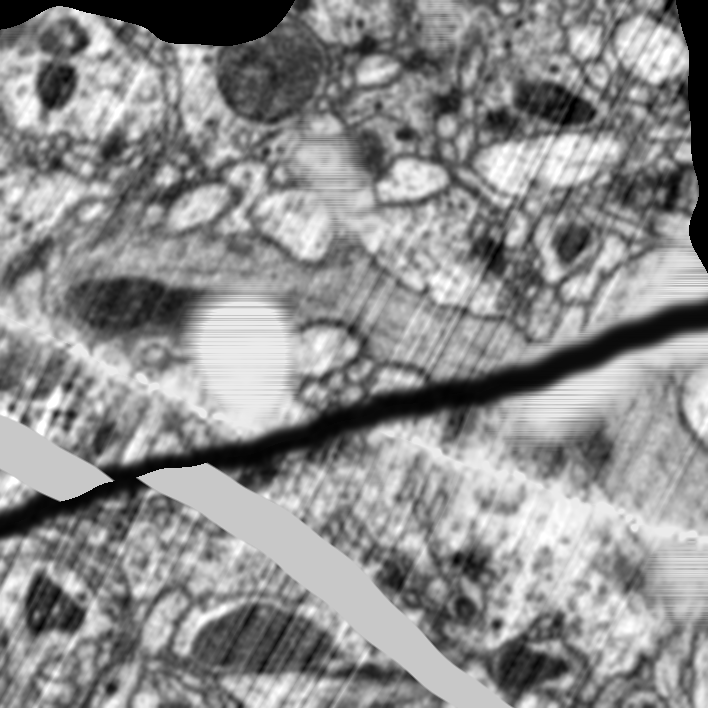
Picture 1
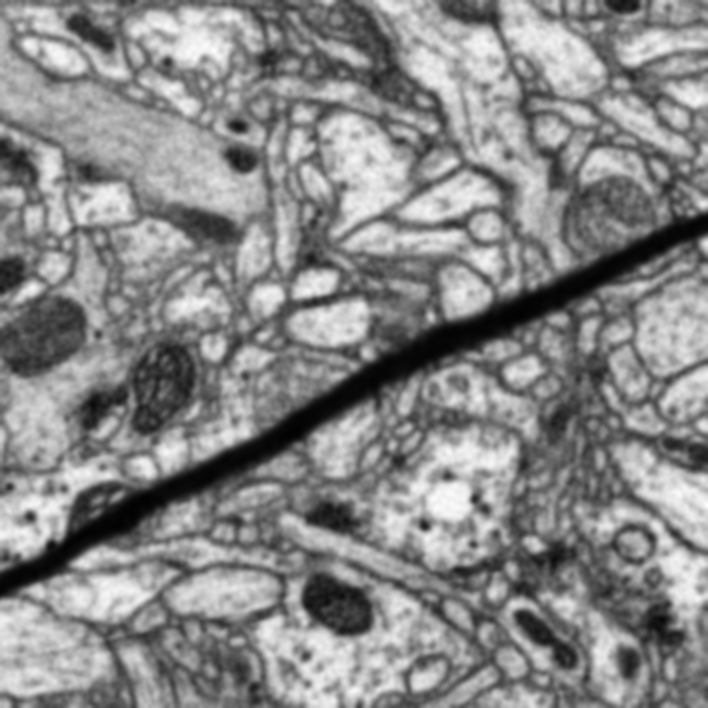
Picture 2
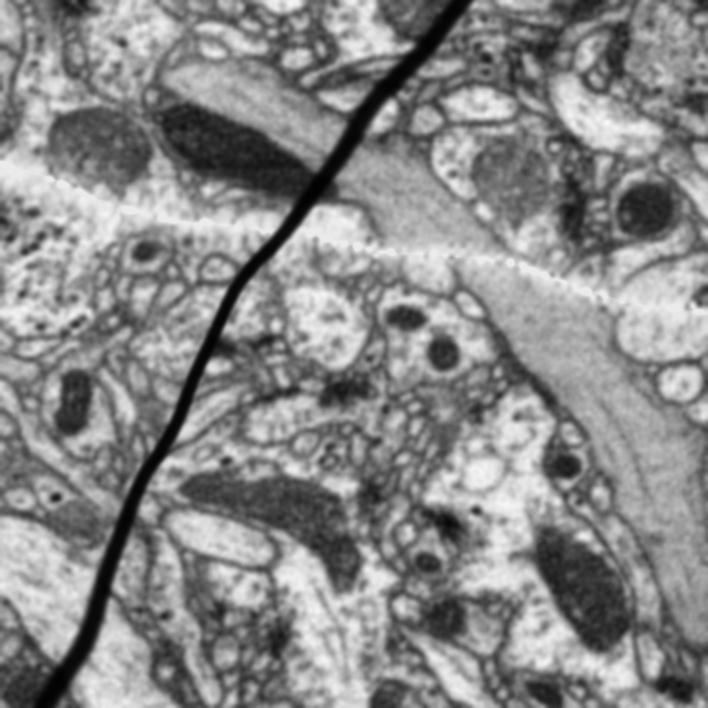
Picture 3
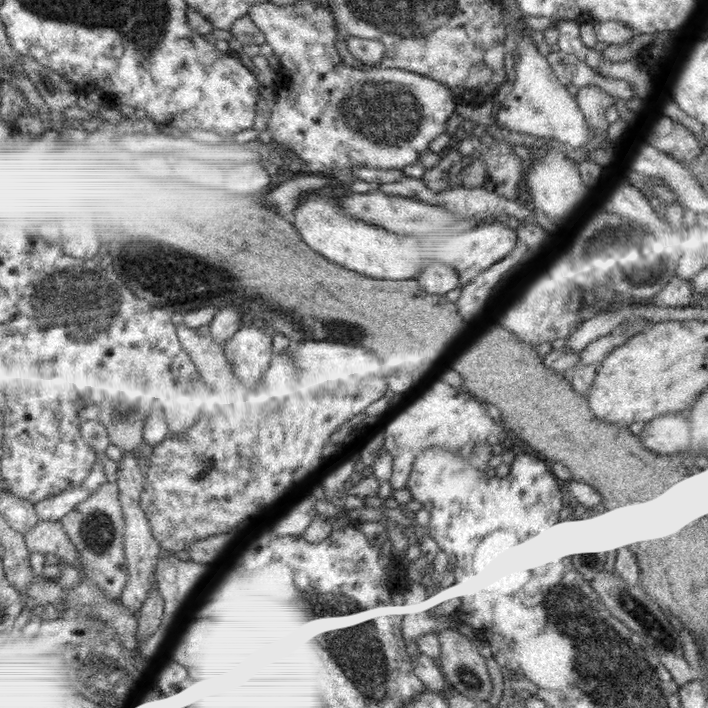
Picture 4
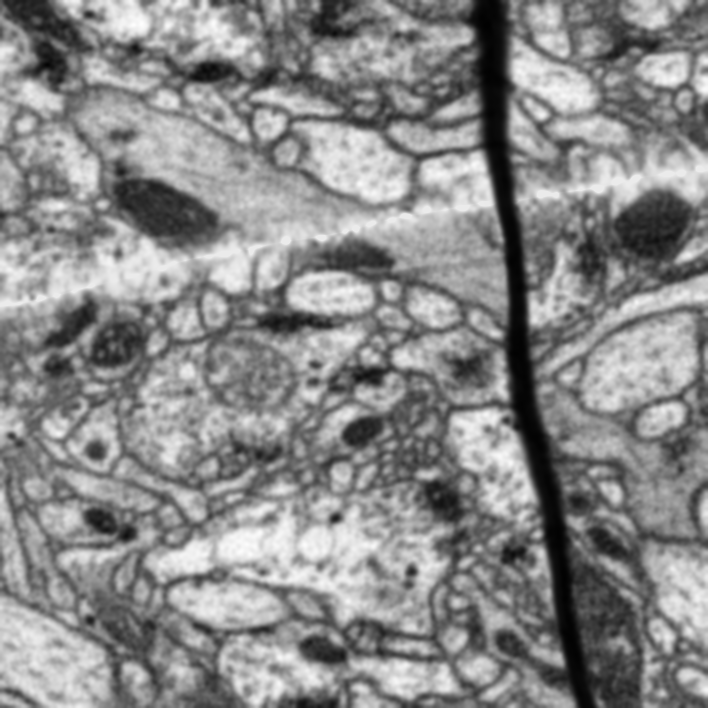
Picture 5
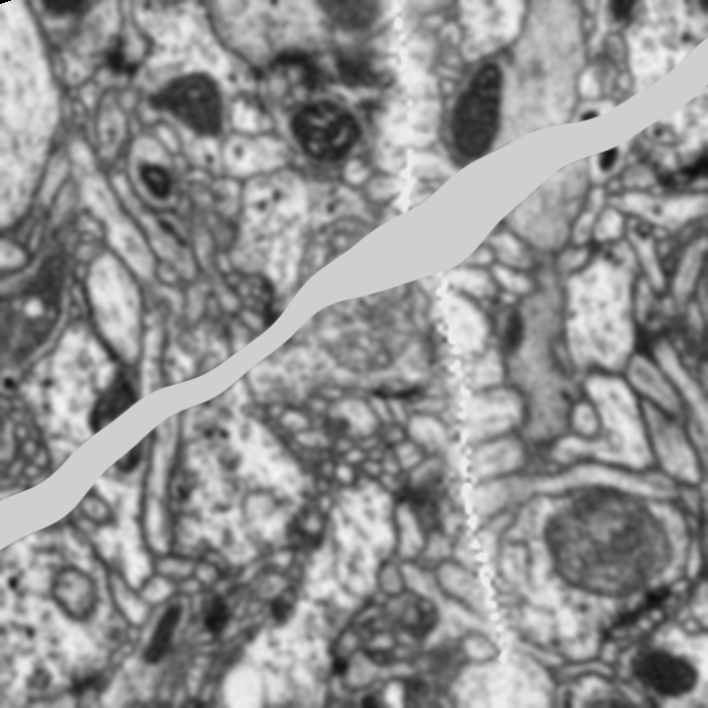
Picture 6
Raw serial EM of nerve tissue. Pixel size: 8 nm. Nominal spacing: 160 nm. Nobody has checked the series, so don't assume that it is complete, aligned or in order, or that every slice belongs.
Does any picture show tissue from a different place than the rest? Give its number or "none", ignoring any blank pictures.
none

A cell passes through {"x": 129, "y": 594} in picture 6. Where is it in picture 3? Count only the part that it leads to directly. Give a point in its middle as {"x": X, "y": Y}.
{"x": 464, "y": 622}

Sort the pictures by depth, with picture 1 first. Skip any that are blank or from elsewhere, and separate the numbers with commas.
1, 3, 4, 5, 6, 2

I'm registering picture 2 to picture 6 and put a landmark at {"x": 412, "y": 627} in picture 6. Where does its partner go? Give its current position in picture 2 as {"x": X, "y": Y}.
{"x": 598, "y": 384}

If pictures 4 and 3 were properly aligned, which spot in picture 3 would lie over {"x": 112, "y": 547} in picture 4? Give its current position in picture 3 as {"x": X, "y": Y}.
{"x": 93, "y": 389}

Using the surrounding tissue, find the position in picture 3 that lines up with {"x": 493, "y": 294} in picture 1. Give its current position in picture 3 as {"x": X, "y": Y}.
{"x": 545, "y": 236}

